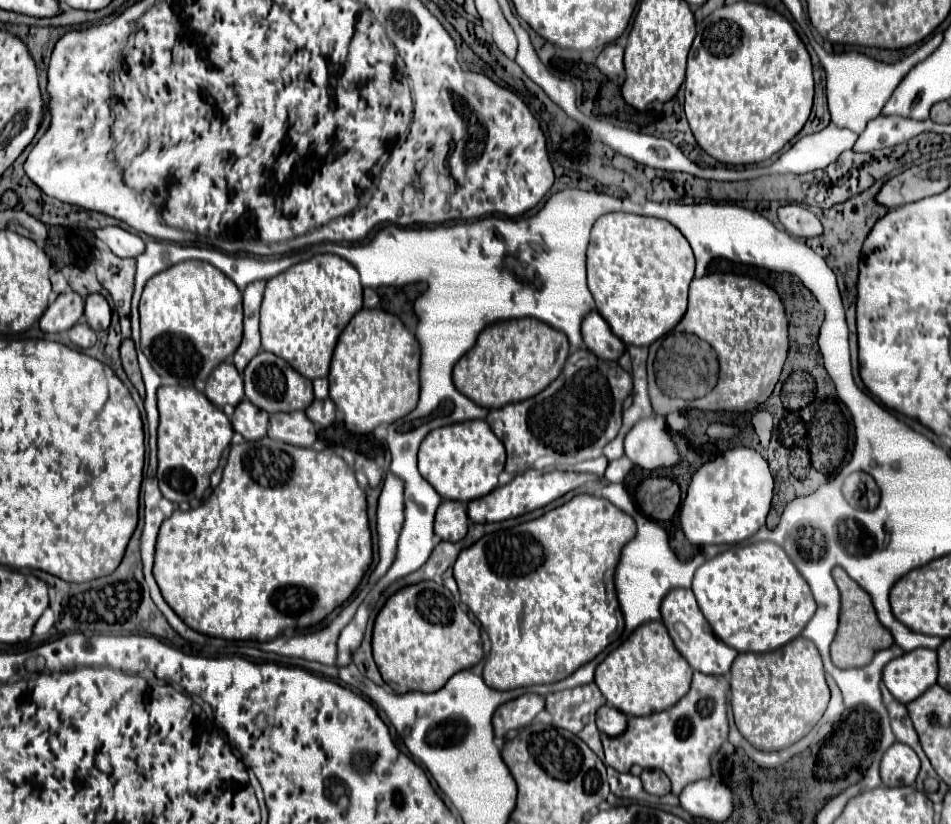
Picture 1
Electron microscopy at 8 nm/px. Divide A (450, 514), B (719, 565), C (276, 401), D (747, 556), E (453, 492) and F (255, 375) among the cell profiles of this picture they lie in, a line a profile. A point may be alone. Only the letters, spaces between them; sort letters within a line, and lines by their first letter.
A
B D
C F
E

